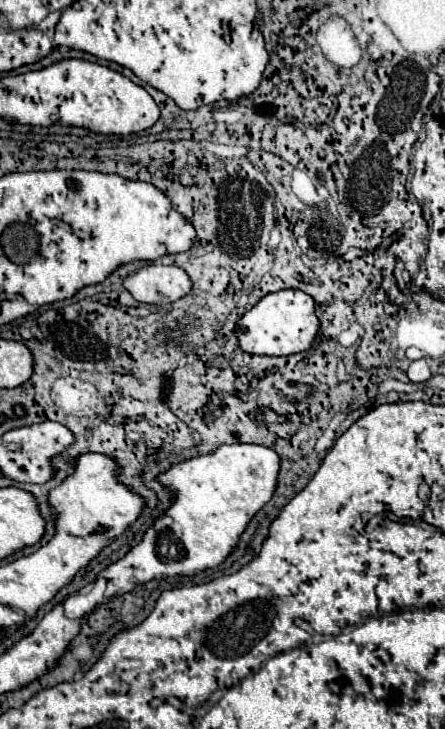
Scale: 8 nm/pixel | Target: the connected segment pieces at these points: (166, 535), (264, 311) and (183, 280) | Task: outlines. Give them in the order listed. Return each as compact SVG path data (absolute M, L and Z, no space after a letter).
M221 445L215 453L193 457L159 475L159 481L175 493L175 503L155 521L155 529L149 529L139 545L99 575L107 579L105 601L151 579L197 575L221 565L237 547L247 523L273 497L279 469L281 457L271 447Z
M285 289L269 293L241 317L237 323L237 339L243 351L253 355L293 355L313 345L319 327L313 297L297 289Z
M159 263L139 269L125 279L125 289L141 303L175 303L191 293L191 279L181 267L165 267Z

